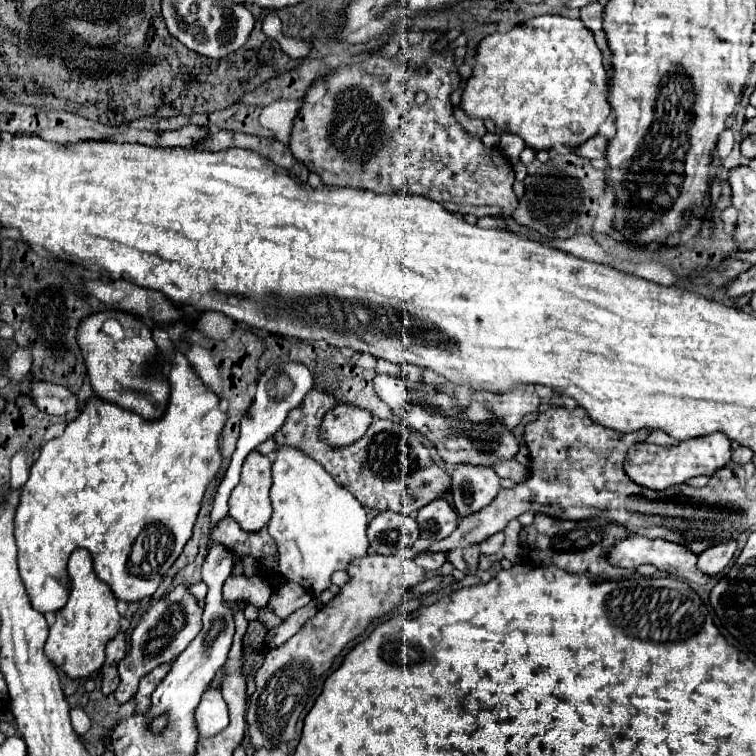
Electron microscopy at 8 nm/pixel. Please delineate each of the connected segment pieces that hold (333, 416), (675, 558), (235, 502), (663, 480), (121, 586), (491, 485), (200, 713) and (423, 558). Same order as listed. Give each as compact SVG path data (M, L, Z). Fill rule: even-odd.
M335 405L325 413L319 435L327 447L347 447L365 435L371 421L369 411L351 405Z
M631 535L613 547L609 563L617 567L639 567L643 563L651 563L659 571L673 573L697 585L705 585L709 581L709 577L697 569L697 555L691 549L665 539Z
M251 451L243 463L241 481L229 499L229 517L235 519L243 531L259 531L271 519L271 461Z
M713 433L707 437L677 443L673 447L657 447L657 445L641 443L637 449L631 449L627 453L623 469L629 475L629 479L635 481L637 485L653 491L663 491L671 485L685 483L695 475L713 475L729 461L731 461L731 441L723 433Z
M175 347L171 355L169 383L171 399L165 417L145 421L133 411L93 399L83 407L77 419L67 423L61 437L41 447L41 455L31 467L31 477L21 489L19 507L15 511L19 573L31 605L39 613L57 613L65 605L69 595L67 555L77 547L91 553L99 579L111 587L115 599L133 603L157 591L161 577L177 561L189 541L205 487L221 467L217 439L227 415L219 409L219 397L203 385L179 347ZM135 545L143 549L141 559L131 559Z
M457 465L453 471L453 505L461 517L487 507L499 493L499 477L493 469Z
M211 687L205 691L205 695L195 711L195 719L197 719L197 729L199 729L201 737L217 735L219 731L223 731L229 725L227 703L219 689Z
M421 553L415 557L415 563L425 571L437 571L447 561L445 553Z

